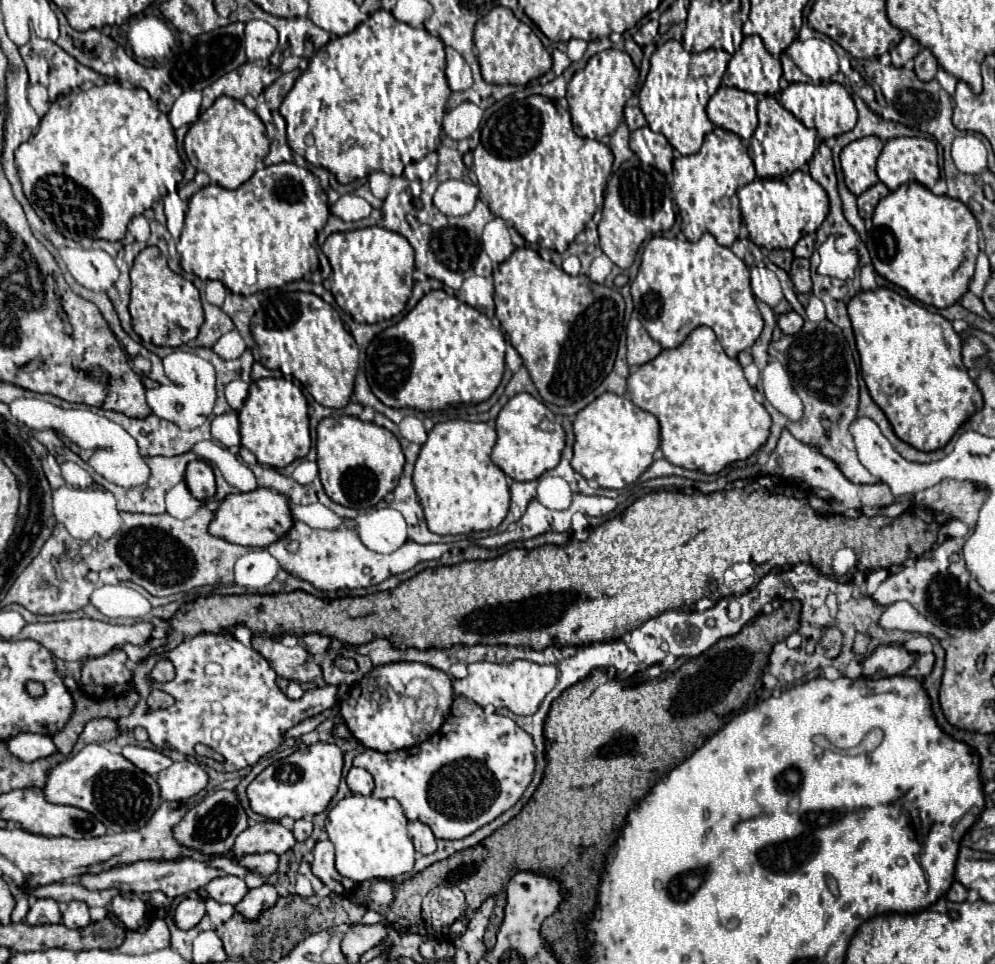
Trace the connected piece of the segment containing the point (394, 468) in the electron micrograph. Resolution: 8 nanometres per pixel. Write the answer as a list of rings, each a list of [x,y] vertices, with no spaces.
[[[337,416],[321,420],[317,426],[317,464],[321,484],[331,500],[341,506],[369,510],[375,508],[387,492],[393,492],[403,472],[405,456],[399,440],[389,430],[353,416]]]

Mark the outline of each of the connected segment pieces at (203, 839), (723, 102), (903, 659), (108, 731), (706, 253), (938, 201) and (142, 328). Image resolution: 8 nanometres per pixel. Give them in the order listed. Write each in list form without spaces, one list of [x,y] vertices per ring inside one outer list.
[[[217,790],[185,814],[185,818],[179,822],[179,826],[175,826],[175,838],[181,844],[187,844],[189,848],[195,848],[199,852],[221,856],[223,852],[233,848],[237,834],[241,834],[247,826],[249,826],[247,814],[237,798],[237,792],[235,790]]]
[[[721,86],[707,104],[707,116],[715,126],[735,132],[741,140],[749,140],[758,125],[757,104],[755,95]]]
[[[879,646],[863,662],[863,678],[885,678],[903,674],[913,664],[913,654],[895,646]]]
[[[111,718],[91,720],[91,722],[87,722],[85,730],[81,732],[81,736],[79,736],[77,744],[75,744],[73,754],[79,752],[83,746],[87,746],[87,744],[91,744],[91,742],[97,742],[97,744],[109,742],[109,740],[113,740],[117,734],[119,734],[119,726],[117,726],[115,720],[111,720]]]
[[[703,234],[699,242],[653,236],[643,248],[639,274],[631,284],[631,296],[639,322],[649,332],[649,336],[663,348],[677,348],[695,328],[709,326],[717,334],[717,340],[723,344],[727,356],[737,358],[739,352],[753,346],[753,342],[763,330],[763,318],[751,292],[751,276],[747,264],[729,248],[717,244],[711,234]]]
[[[903,184],[885,196],[873,214],[867,250],[879,276],[903,288],[925,306],[949,308],[963,298],[979,254],[979,224],[971,210],[949,196],[935,196],[921,184]]]
[[[155,246],[143,248],[131,268],[129,312],[133,318],[133,330],[143,342],[151,342],[155,346],[167,346],[167,348],[179,348],[195,340],[203,324],[199,290],[193,286],[193,282],[175,274],[167,266],[167,258]]]

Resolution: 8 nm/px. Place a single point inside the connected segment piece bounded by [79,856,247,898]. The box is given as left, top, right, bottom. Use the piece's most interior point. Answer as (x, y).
(181, 877)

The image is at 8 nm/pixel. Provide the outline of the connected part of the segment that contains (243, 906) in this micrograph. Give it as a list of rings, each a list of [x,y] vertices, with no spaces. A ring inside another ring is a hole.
[[[263,884],[261,888],[249,890],[247,896],[235,906],[243,916],[247,916],[249,920],[255,920],[263,910],[271,908],[277,902],[279,894],[271,884]]]

